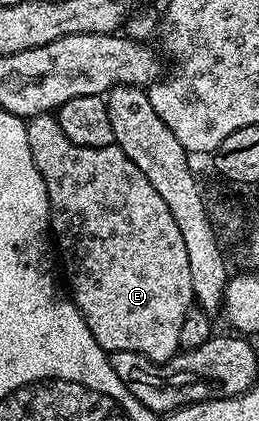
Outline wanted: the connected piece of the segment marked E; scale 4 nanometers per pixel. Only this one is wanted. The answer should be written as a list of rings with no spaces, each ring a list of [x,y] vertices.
[[[52,113],[33,115],[27,124],[26,141],[30,141],[34,165],[38,165],[42,181],[46,181],[50,231],[59,258],[60,255],[64,258],[63,278],[72,302],[82,313],[86,325],[90,325],[94,341],[109,353],[129,351],[145,355],[151,362],[165,363],[181,350],[178,332],[182,330],[186,313],[194,306],[186,245],[174,216],[166,209],[166,201],[158,197],[142,169],[138,169],[120,147],[74,145],[74,141],[62,133]]]

